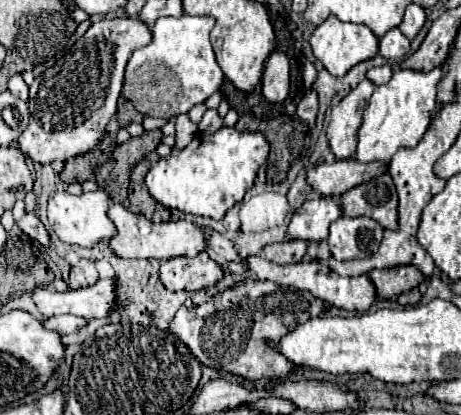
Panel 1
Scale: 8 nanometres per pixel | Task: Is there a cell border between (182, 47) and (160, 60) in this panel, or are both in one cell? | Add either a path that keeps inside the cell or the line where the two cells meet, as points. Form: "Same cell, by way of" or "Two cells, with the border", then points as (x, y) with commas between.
Same cell, by way of (170, 54)

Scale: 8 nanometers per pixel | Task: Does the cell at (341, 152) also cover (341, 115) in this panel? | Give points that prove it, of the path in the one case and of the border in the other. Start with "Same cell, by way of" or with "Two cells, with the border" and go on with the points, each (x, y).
Same cell, by way of (336, 148)

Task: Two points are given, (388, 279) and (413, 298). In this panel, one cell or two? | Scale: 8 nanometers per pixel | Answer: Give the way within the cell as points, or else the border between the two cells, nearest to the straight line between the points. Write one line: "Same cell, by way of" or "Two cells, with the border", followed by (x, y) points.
Two cells, with the border (395, 300), (398, 296), (400, 296), (400, 294), (404, 294), (404, 292), (409, 292), (414, 288), (420, 287)

